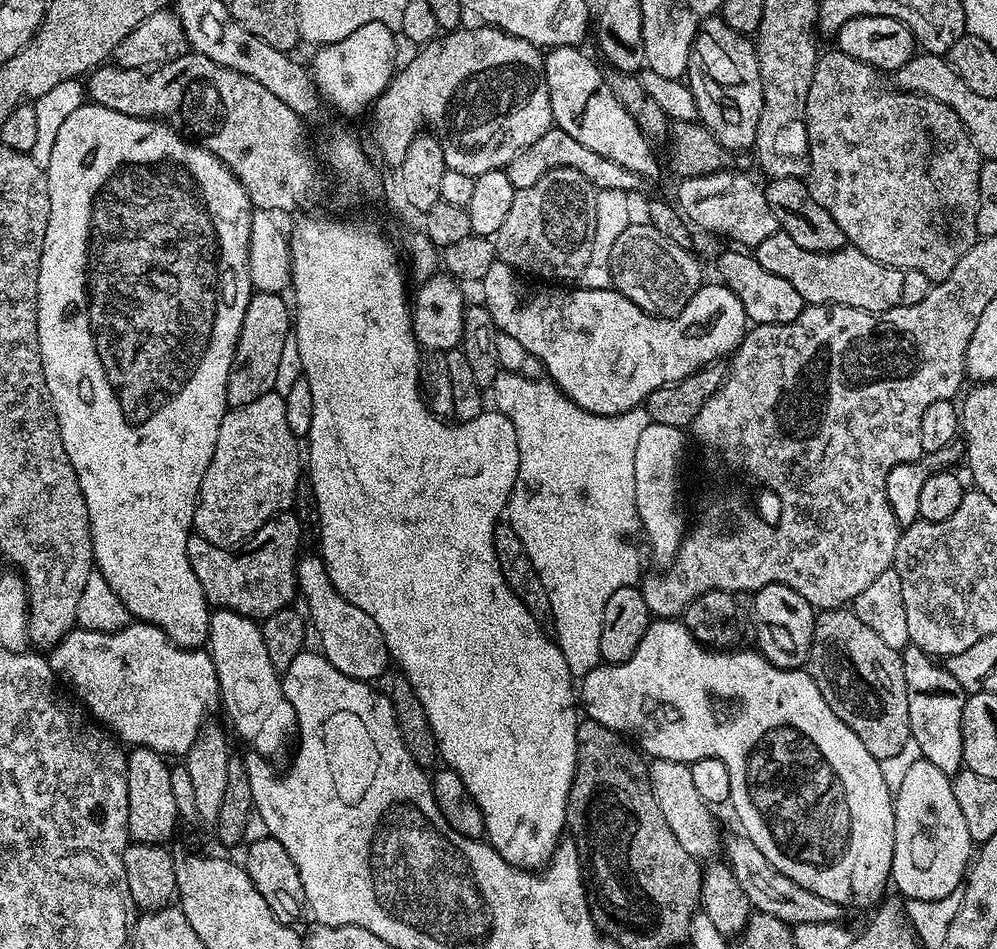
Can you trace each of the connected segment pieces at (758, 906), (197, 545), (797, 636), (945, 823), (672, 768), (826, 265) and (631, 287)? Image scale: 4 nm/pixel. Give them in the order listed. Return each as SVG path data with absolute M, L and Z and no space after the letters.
M737 834L729 844L727 841L726 852L727 848L726 862L731 866L734 877L738 878L739 885L746 890L746 896L756 912L770 914L789 926L802 922L837 922L841 919L841 905L830 902L830 898L821 898L819 894L814 894L814 890L806 890L806 886L798 886L798 882L786 878L786 874L778 871L747 836Z
M295 511L271 516L251 538L235 550L219 548L206 538L191 535L186 542L186 554L198 582L202 582L204 597L213 609L225 608L262 622L270 614L289 607L297 599L296 566L300 550L300 520Z
M781 584L758 589L751 600L752 624L756 627L755 647L760 655L779 668L803 669L808 662L816 625L816 612L812 604L806 602L798 590L790 590L790 586Z
M916 760L903 779L902 788L894 795L894 862L891 883L895 891L908 900L946 898L961 887L974 845L966 827L958 798L949 776L934 762Z
M653 759L648 764L648 777L652 783L654 800L658 802L658 808L662 810L662 816L669 823L670 830L674 830L674 838L678 838L682 850L697 858L711 857L711 852L716 852L719 848L721 851L722 840L720 844L720 832L716 829L715 818L712 817L713 809L694 787L689 765L673 760Z
M779 230L770 234L770 238L762 238L762 242L755 245L754 255L765 270L770 270L770 274L786 278L786 282L790 282L790 286L802 294L805 305L845 304L867 312L885 312L922 302L930 287L926 274L918 270L879 264L874 262L874 258L866 258L862 250L851 246L839 248L837 252L802 250L802 246L798 246L790 234Z
M634 222L614 242L606 268L610 270L614 289L640 309L652 316L676 316L704 278L697 258L690 255L689 249L674 244L650 223Z

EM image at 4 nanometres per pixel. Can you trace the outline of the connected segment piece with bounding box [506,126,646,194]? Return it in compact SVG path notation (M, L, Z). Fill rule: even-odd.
M553 127L538 142L526 146L511 160L507 166L507 174L515 189L534 186L542 174L546 174L555 168L573 168L578 170L592 183L592 187L599 190L622 190L629 194L635 194L640 187L646 184L644 177L634 174L634 170L626 170L626 166L618 166L618 162L610 162L610 158L602 158L602 154L594 154L587 146L582 146L582 142L577 142L570 138L563 130Z

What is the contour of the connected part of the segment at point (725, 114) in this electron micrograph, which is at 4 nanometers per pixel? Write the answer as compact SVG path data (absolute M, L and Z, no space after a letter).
M712 14L700 21L694 42L692 56L688 60L686 83L696 99L696 115L699 123L710 129L716 141L727 148L729 153L736 154L743 148L751 149L758 134L758 118L762 114L762 74L758 70L756 45L751 39L726 26L719 15Z

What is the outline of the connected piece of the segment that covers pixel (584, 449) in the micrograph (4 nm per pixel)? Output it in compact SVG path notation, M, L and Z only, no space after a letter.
M502 370L491 386L490 396L496 399L495 411L500 412L510 422L514 422L514 430L518 434L518 478L514 478L514 490L508 499L506 520L514 526L514 534L522 538L522 546L526 546L526 554L538 574L542 578L542 586L546 586L552 611L551 627L556 628L554 639L562 650L562 658L566 658L566 666L570 666L573 677L583 678L591 668L601 663L600 643L602 642L602 618L606 614L606 602L618 590L631 588L641 579L640 548L636 539L641 539L640 519L638 518L638 502L634 496L634 449L638 447L638 438L642 430L650 423L647 407L631 408L617 416L599 416L593 412L582 410L572 401L561 388L556 387L551 380L541 378L535 380L532 376L523 376L520 372Z

